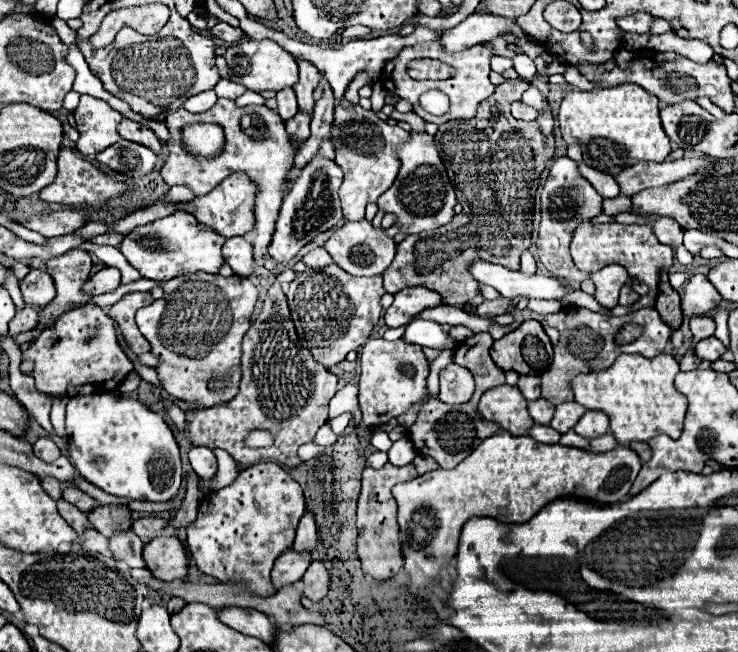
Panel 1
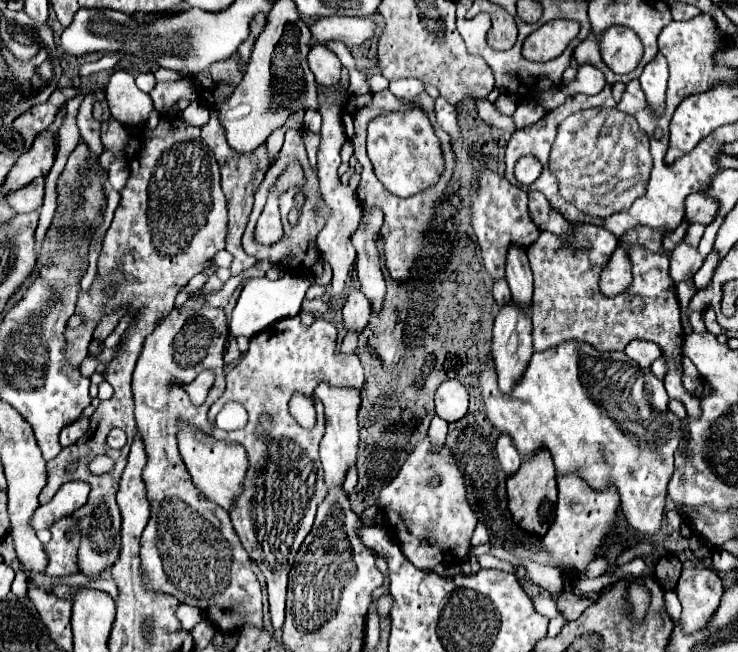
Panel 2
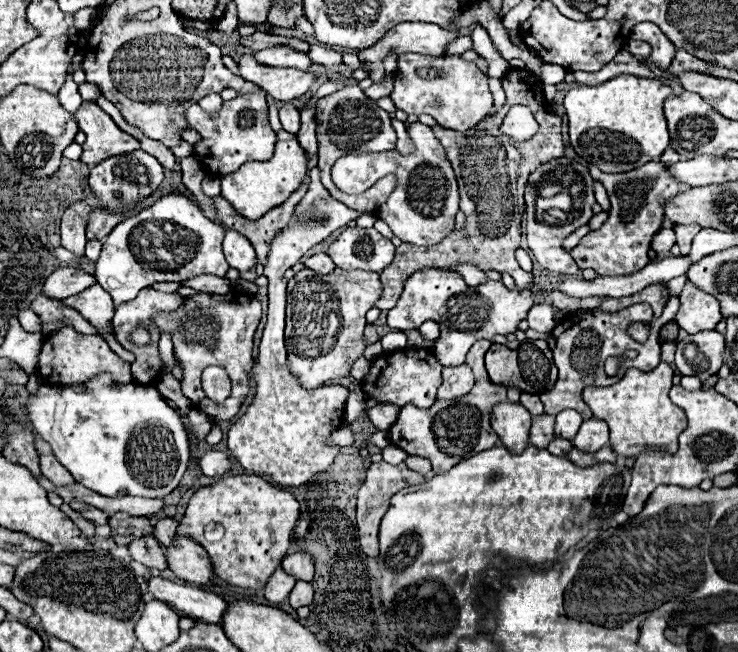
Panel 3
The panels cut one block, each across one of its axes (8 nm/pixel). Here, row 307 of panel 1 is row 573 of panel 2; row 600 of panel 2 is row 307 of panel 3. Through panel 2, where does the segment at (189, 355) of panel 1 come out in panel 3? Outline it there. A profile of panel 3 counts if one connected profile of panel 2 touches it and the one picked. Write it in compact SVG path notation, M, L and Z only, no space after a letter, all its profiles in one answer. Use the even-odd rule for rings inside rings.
M200 292L194 298L186 298L178 310L160 312L152 318L152 322L160 328L160 332L172 334L174 352L184 366L182 392L186 394L186 398L192 400L194 406L198 406L198 410L202 410L210 418L232 420L250 392L250 374L254 366L254 358L252 358L254 332L258 328L260 314L262 314L262 306L252 296L230 292L228 298L222 294ZM208 366L222 366L230 376L232 392L224 404L216 404L210 398L206 398L200 386L200 374Z

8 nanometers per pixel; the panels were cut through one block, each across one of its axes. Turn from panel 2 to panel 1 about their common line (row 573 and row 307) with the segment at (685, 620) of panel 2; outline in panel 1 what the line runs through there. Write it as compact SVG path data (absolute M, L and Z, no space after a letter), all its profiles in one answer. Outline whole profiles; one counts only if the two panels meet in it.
M696 274L688 280L686 288L684 288L684 298L682 298L682 312L686 318L698 314L698 316L710 316L718 304L720 304L722 296L716 292L716 288L708 282L706 276Z

